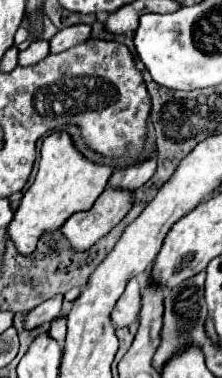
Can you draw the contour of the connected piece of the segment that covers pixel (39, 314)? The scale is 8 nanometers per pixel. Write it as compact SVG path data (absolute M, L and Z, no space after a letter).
M57 295L57 297L49 299L49 301L43 301L39 307L31 309L31 311L25 315L25 319L23 319L23 327L25 327L27 331L31 331L31 329L35 329L35 327L39 327L39 325L43 325L43 323L53 321L53 319L59 315L59 311L61 311L61 301L63 301L63 297Z

